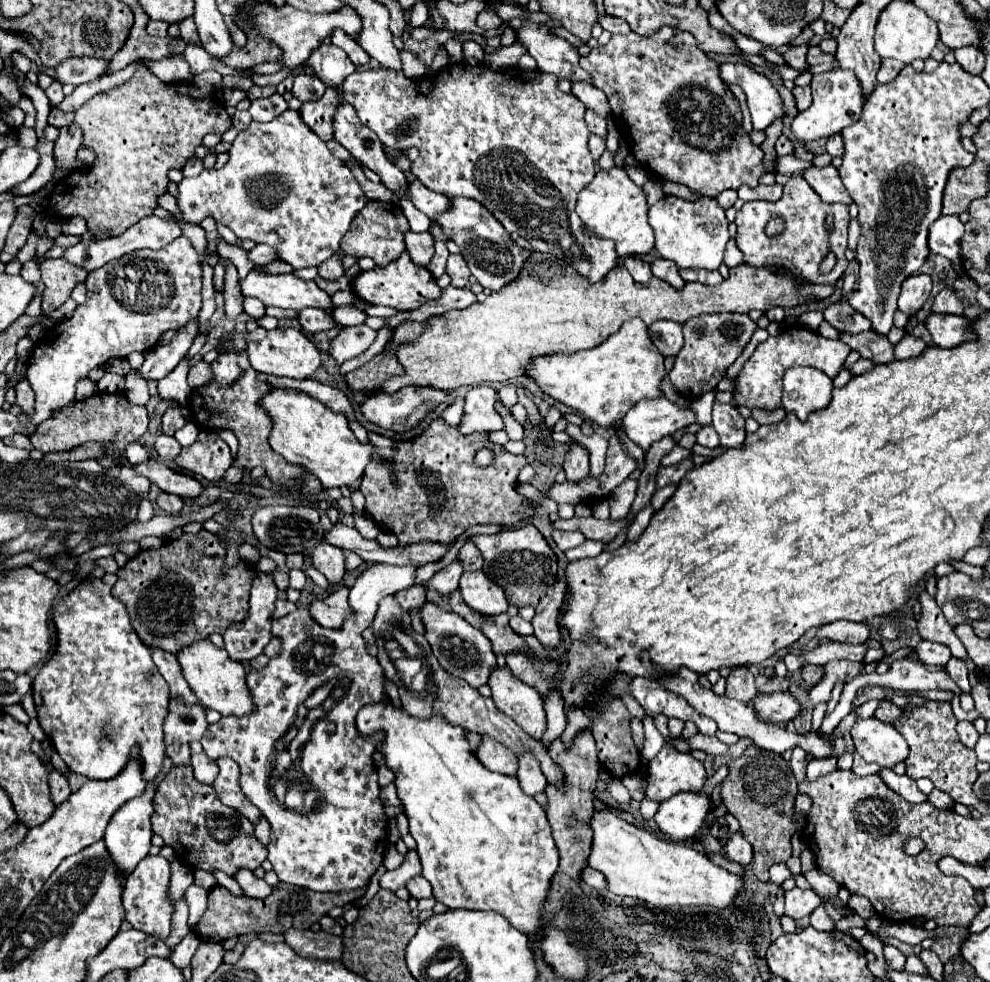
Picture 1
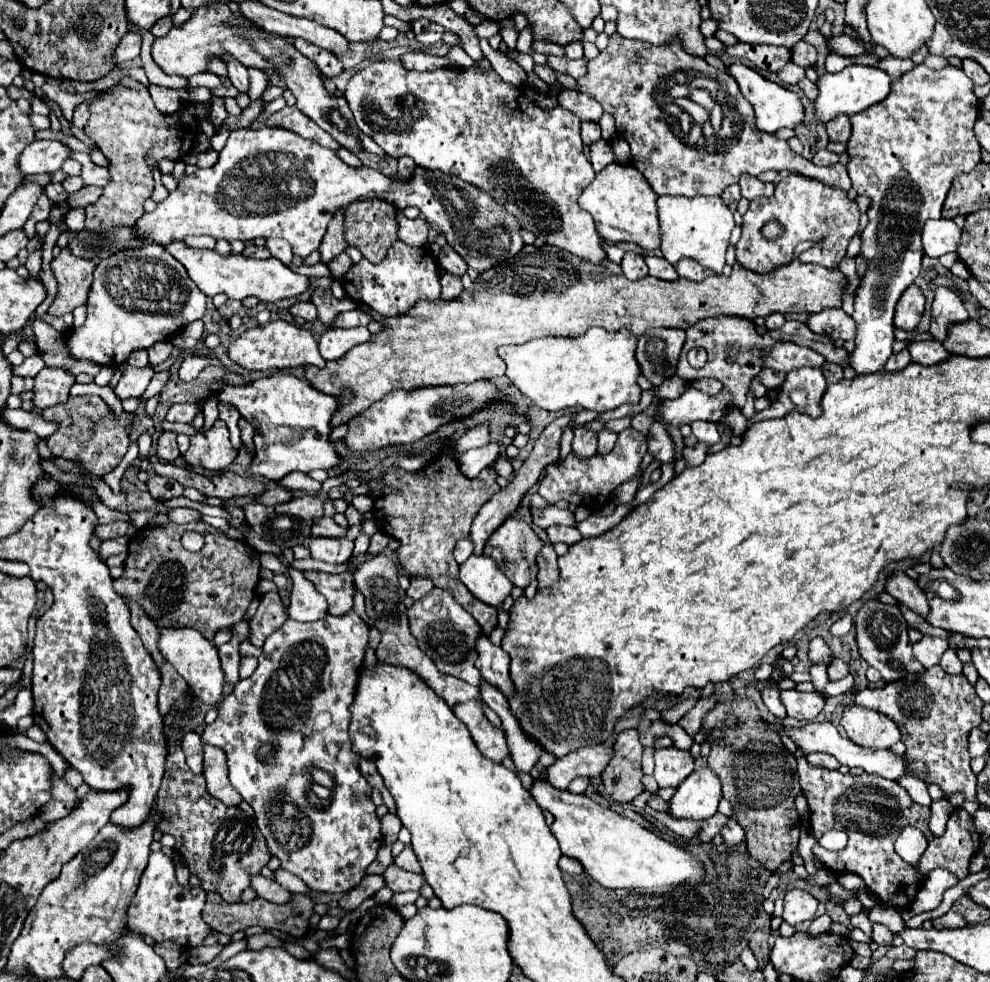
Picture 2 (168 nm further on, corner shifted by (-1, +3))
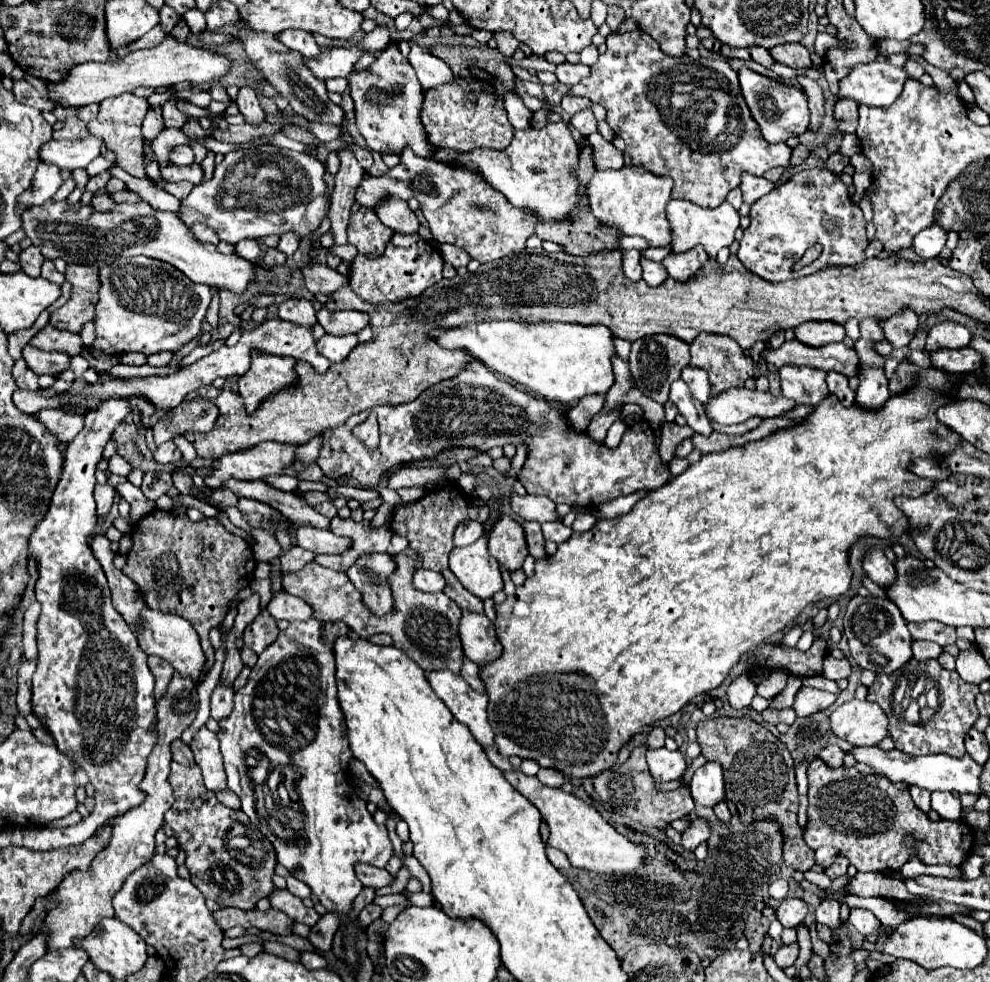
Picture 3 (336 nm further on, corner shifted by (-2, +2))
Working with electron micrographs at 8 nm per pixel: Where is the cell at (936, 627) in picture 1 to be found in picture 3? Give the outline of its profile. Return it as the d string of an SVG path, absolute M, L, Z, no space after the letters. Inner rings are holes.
M869 548L863 558L863 570L865 574L879 586L891 586L895 580L895 568L887 560L881 548Z

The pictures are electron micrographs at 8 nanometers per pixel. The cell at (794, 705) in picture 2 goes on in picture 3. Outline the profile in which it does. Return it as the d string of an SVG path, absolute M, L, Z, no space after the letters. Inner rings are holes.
M801 688L795 696L795 712L799 718L803 716L811 716L819 710L825 710L829 708L833 702L837 700L837 694L831 694L831 692L825 692L825 690L817 690L817 688Z

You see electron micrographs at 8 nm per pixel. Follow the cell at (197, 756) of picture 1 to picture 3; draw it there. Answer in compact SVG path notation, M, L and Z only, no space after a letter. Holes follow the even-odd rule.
M175 740L171 744L171 752L173 752L173 760L179 762L179 764L185 764L185 766L193 766L195 760L193 760L193 752L187 744L183 744L183 740Z

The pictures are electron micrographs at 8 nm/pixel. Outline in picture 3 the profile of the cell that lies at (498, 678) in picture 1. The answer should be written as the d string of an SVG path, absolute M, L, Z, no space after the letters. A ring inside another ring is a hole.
M461 612L461 646L467 658L477 662L479 666L497 660L501 656L501 644L495 634L493 622L479 612Z

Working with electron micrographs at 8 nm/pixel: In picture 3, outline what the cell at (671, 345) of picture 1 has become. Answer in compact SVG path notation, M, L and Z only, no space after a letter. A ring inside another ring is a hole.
M657 334L657 336L639 338L631 344L629 368L631 368L633 382L645 396L653 398L659 404L667 402L671 382L679 380L679 374L685 366L689 366L689 344L685 344L683 340L677 340L673 336Z

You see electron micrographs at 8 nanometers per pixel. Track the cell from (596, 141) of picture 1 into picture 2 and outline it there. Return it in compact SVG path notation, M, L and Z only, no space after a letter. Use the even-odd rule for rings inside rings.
M584 121L582 123L582 141L584 145L592 145L600 139L600 125L598 123L592 123L592 121Z

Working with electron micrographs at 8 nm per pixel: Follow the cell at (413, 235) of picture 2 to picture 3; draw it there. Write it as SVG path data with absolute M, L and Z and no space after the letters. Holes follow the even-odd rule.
M385 196L381 204L375 208L379 220L389 226L393 232L403 232L403 234L413 234L419 230L419 220L413 214L413 210L407 206L405 200L397 196Z

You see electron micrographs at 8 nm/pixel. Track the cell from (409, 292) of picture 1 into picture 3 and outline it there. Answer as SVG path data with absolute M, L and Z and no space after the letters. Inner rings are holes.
M395 232L381 256L367 258L363 254L357 254L349 272L349 286L365 302L371 304L397 302L407 296L419 296L429 286L437 284L443 278L441 270L443 270L443 260L435 246L425 242L419 234L403 236Z

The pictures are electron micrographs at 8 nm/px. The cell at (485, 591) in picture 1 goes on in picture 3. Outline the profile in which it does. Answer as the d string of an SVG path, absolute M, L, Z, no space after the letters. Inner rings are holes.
M485 536L465 548L453 548L449 554L449 570L481 600L503 590L499 564L493 556L489 556Z

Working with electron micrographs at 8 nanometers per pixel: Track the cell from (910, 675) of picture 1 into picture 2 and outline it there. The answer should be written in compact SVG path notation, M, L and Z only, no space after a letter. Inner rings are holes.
M868 601L858 611L858 617L854 623L856 623L856 637L858 637L858 649L860 649L862 659L866 659L870 667L878 669L884 681L892 683L896 679L904 679L904 675L914 675L914 673L924 671L924 665L918 663L918 659L912 655L912 643L908 639L908 625L898 607L886 605L882 601Z

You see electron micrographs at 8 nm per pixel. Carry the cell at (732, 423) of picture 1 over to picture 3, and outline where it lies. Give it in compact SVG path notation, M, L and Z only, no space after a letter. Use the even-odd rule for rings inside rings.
M693 366L683 368L681 380L689 386L691 394L701 403L705 404L709 400L711 394L709 377L706 372L701 372L701 368L693 368Z

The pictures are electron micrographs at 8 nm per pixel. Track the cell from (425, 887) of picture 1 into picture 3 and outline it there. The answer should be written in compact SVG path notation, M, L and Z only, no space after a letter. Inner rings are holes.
M357 864L357 878L361 880L363 886L371 886L371 888L381 888L393 882L393 876L387 870L369 864Z

